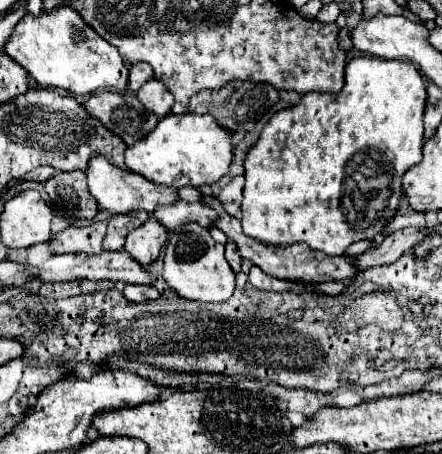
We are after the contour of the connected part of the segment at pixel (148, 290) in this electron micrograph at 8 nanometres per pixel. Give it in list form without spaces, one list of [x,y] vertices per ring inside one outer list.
[[[126,284],[124,296],[130,302],[146,302],[146,300],[156,300],[160,292],[154,286],[144,286],[144,284]]]

